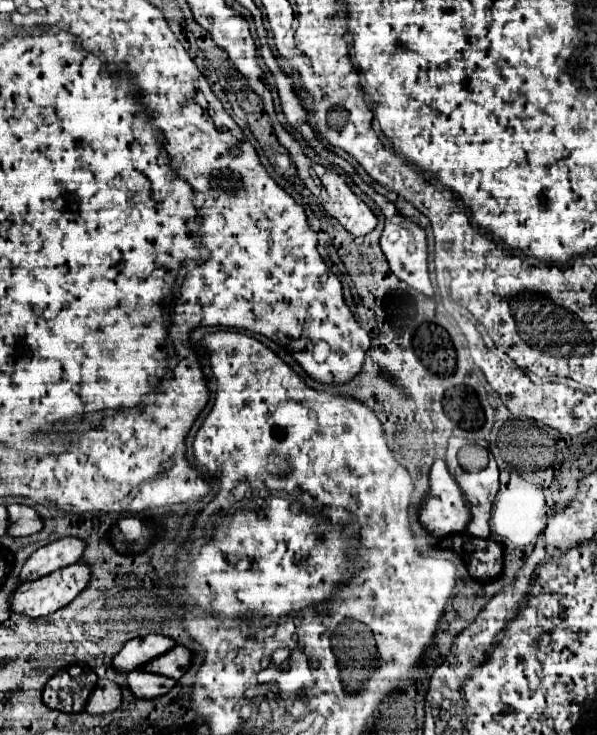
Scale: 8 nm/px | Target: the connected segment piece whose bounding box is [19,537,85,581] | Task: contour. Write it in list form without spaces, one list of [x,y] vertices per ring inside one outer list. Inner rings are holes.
[[[65,537],[65,539],[57,539],[53,543],[47,543],[43,547],[39,547],[23,565],[19,579],[21,581],[33,581],[39,577],[49,575],[51,571],[63,569],[67,565],[73,565],[81,559],[83,555],[83,541],[75,539],[75,537]]]

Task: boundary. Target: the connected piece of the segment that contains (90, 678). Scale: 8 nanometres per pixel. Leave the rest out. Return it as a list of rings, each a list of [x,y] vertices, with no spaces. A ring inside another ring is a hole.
[[[83,665],[83,673],[77,679],[71,679],[69,669],[59,671],[43,689],[43,703],[51,709],[65,713],[79,713],[85,709],[85,703],[95,689],[97,675],[93,669]]]

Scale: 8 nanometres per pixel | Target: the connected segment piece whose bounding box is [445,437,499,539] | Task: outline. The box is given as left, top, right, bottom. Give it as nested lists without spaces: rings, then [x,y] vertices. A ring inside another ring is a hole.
[[[451,437],[449,439],[449,447],[447,447],[447,457],[445,463],[449,467],[449,473],[455,477],[455,481],[459,483],[469,507],[471,507],[471,521],[467,531],[475,537],[487,539],[491,535],[489,529],[489,517],[491,517],[491,507],[495,501],[495,495],[499,491],[499,467],[495,463],[495,459],[491,457],[489,467],[479,471],[479,473],[467,473],[459,467],[455,455],[459,451],[459,447],[463,447],[463,443],[467,443],[465,439],[459,437]]]

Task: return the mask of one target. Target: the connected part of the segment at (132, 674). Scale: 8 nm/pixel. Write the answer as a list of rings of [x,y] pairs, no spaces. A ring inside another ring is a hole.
[[[141,669],[129,671],[125,675],[125,679],[127,679],[127,685],[129,685],[129,691],[135,697],[143,697],[143,699],[153,699],[153,697],[159,697],[159,695],[165,695],[177,683],[175,679],[155,675],[155,673],[147,673],[147,671],[141,671]]]

